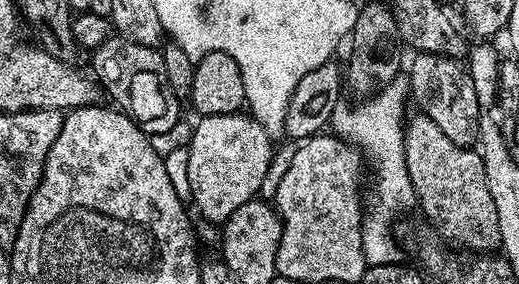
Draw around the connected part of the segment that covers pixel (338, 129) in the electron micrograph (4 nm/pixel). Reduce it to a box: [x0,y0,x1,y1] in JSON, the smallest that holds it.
[330,77,416,266]

